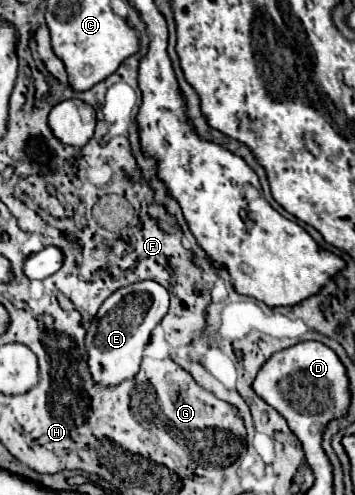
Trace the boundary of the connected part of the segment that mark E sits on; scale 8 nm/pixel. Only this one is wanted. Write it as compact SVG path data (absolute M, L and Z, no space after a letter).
M142 280L118 288L98 310L92 326L88 328L88 368L92 378L104 386L116 386L122 380L132 378L142 360L144 346L150 340L150 332L168 312L168 290L154 280Z

